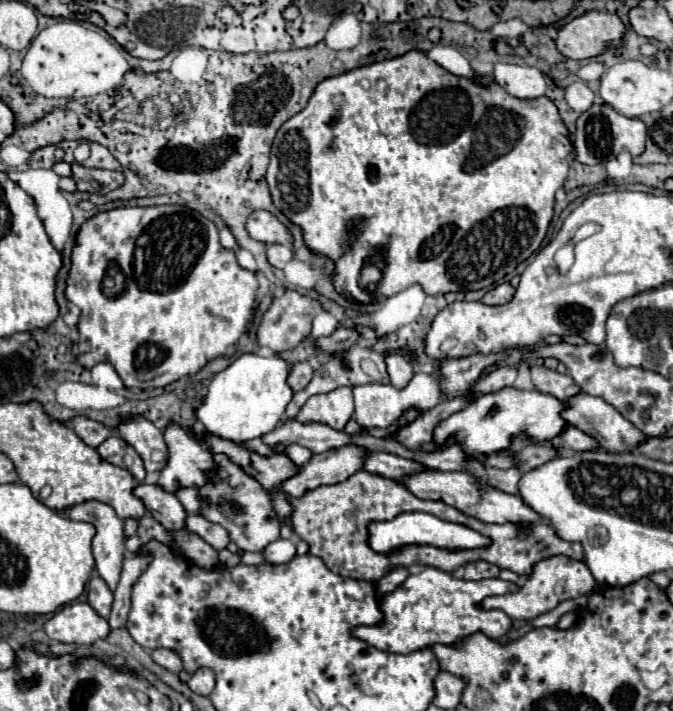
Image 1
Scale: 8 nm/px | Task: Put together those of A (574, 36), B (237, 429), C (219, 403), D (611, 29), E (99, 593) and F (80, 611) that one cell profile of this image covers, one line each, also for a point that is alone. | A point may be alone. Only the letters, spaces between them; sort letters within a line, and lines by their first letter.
A D
B C
E
F

